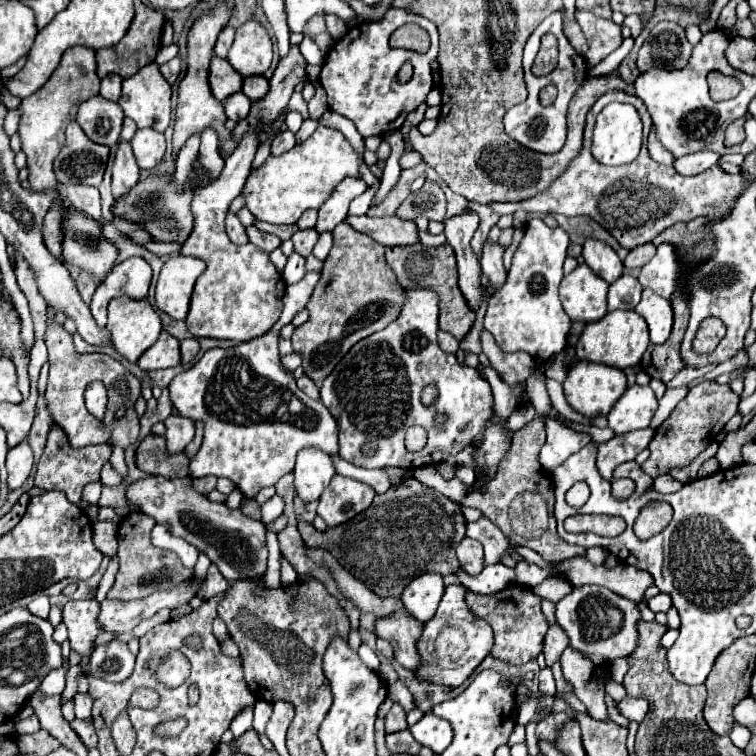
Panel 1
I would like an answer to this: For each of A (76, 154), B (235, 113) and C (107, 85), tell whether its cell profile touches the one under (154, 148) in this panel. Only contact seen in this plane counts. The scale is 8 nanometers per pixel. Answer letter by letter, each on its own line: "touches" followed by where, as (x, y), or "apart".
A: apart
B: apart
C: apart

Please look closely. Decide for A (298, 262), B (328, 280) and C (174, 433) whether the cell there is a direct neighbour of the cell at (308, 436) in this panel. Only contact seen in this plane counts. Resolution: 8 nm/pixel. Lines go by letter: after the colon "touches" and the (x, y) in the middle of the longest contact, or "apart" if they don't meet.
A: touches (298, 281)
B: touches (314, 289)
C: touches (184, 416)

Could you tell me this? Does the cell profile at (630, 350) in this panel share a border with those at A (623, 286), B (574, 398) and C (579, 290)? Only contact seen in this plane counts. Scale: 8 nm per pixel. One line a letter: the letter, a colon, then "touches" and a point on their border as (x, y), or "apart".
A: touches (621, 309)
B: touches (601, 363)
C: touches (596, 320)

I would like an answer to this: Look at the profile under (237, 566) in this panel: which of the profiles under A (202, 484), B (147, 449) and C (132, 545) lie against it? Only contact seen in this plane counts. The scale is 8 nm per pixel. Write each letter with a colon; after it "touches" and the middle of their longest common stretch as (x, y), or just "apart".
A: touches (196, 489)
B: touches (165, 477)
C: touches (148, 514)

